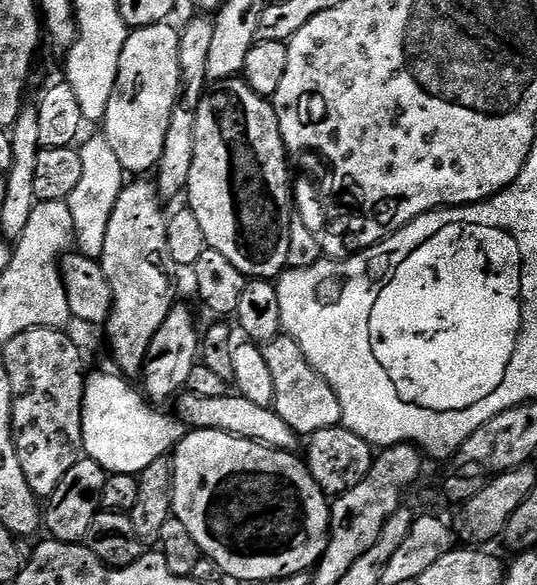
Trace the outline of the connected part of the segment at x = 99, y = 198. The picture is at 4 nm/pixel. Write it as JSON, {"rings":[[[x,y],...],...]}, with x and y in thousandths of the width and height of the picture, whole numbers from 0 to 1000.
{"rings":[[[181,231],[173,241],[147,250],[153,272],[153,306],[125,338],[130,368],[138,368],[142,390],[140,424],[164,439],[184,441],[190,422],[197,422],[197,388],[205,388],[205,368],[220,347],[220,333],[231,325],[235,297],[212,251],[192,232]]]}

